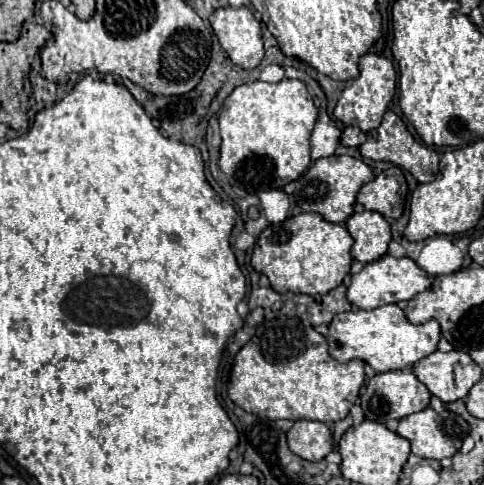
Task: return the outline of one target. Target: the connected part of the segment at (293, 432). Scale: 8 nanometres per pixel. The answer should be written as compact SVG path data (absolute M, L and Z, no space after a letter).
M296 420L294 426L286 434L288 448L310 462L322 460L328 452L334 450L332 432L324 422L312 420Z

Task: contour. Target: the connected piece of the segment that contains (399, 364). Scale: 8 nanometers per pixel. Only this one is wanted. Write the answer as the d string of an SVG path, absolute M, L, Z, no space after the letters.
M386 304L376 310L352 308L332 318L326 340L330 356L338 362L350 362L354 358L360 358L376 372L410 370L420 358L426 358L436 350L440 340L440 326L436 324L436 320L428 320L418 326L410 324L402 308L398 308L396 304Z

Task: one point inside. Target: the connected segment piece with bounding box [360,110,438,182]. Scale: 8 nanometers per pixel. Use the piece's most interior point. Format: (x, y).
(391, 141)

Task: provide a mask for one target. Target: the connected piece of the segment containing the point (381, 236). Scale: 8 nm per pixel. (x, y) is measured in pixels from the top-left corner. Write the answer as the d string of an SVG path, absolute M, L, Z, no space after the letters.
M370 210L354 212L348 218L346 228L350 236L354 238L352 256L358 262L368 264L386 254L390 238L392 238L390 224L378 212L370 212Z

